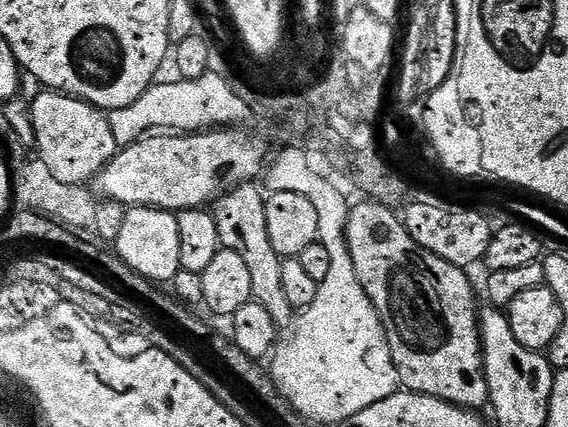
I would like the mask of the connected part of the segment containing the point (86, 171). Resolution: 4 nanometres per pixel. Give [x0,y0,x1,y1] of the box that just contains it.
[32,89,119,186]

